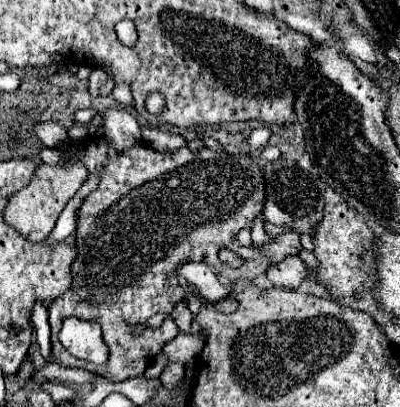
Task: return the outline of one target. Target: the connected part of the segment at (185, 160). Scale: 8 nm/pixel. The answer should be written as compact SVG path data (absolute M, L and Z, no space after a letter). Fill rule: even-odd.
M92 137L92 139L88 139L88 141L82 143L82 151L74 151L72 157L66 159L64 163L60 163L60 165L72 165L72 163L82 163L82 165L88 169L88 173L98 173L100 167L104 167L104 171L100 173L100 183L98 183L98 187L90 193L90 197L86 197L86 201L84 201L84 203L80 205L80 209L78 209L78 225L76 225L76 233L74 233L74 245L76 245L78 255L76 255L76 259L72 261L72 287L70 287L70 291L66 291L62 297L56 297L56 299L48 305L50 327L52 327L52 353L54 353L56 361L58 361L60 365L64 365L64 367L82 367L82 369L94 371L94 373L110 379L110 381L126 381L126 379L130 379L130 377L142 375L142 373L146 371L146 367L150 367L150 365L154 363L156 355L162 351L162 345L166 345L168 341L172 341L172 339L178 335L178 327L176 327L176 323L174 323L174 319L172 319L172 311L174 311L174 307L176 307L178 303L186 303L186 301L188 301L184 289L178 285L178 279L176 279L176 269L178 269L178 265L182 265L182 263L188 263L188 261L204 261L204 263L212 265L220 277L226 277L226 281L230 281L230 283L240 283L240 281L248 283L248 281L254 281L256 277L264 275L264 273L268 271L268 267L272 267L274 263L282 261L284 257L288 257L288 255L298 255L298 253L302 251L300 235L294 233L294 231L286 231L286 233L280 233L280 235L276 235L276 237L270 237L268 243L258 245L258 247L256 247L256 245L244 247L244 245L240 245L240 241L236 239L236 235L238 235L242 229L252 229L254 219L256 219L258 215L262 215L262 201L264 201L264 193L266 193L266 191L264 191L264 183L266 183L266 181L262 179L262 165L260 165L254 157L250 157L248 153L240 153L240 151L230 151L230 153L228 153L226 149L214 151L214 149L208 149L206 145L204 145L198 153L192 153L188 147L180 147L180 149L176 149L176 151L168 151L168 153L158 153L158 151L154 151L154 149L152 149L148 143L144 143L144 141L132 145L132 147L126 149L126 151L114 151L104 137ZM222 247L226 247L226 249L230 249L230 251L234 251L234 253L242 253L242 257L246 259L246 263L244 263L242 267L238 267L238 269L226 267L226 265L218 259L218 251L220 251ZM156 313L162 313L162 315L164 315L164 321L162 321L162 325L160 325L158 329L146 327L142 335L138 335L138 337L130 335L132 325L136 325L136 323L146 323L146 321L148 321L152 315L156 315ZM64 317L78 317L78 319L82 319L82 321L98 321L98 323L102 325L104 335L108 335L108 347L110 347L110 361L108 361L106 365L94 365L94 363L90 363L90 361L76 359L74 355L70 355L70 353L60 345L60 341L58 341L58 331L60 331L60 327L62 327L62 319L64 319Z

